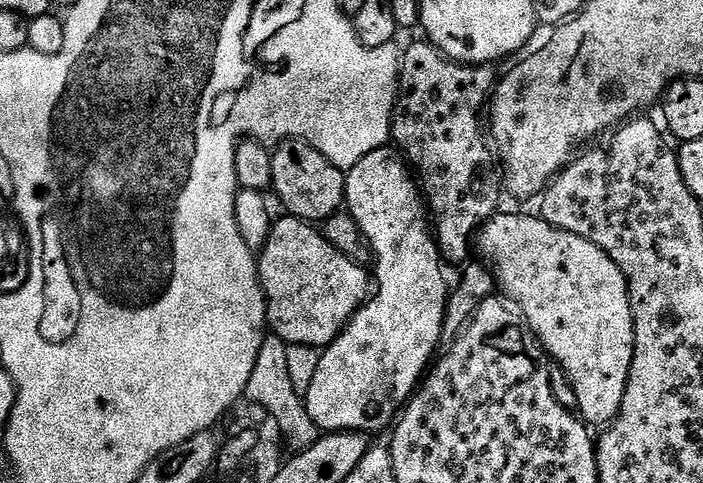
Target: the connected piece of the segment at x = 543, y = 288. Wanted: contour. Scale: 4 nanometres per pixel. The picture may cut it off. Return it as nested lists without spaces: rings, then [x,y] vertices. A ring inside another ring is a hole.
[[[508,212],[505,216],[503,214],[493,216],[478,233],[478,252],[479,248],[481,254],[485,256],[483,259],[490,265],[495,287],[515,305],[520,315],[523,316],[524,323],[531,328],[532,333],[538,337],[541,346],[544,347],[545,353],[554,361],[555,367],[560,368],[566,374],[570,386],[574,386],[574,398],[576,399],[576,408],[580,419],[596,430],[603,429],[611,424],[616,419],[617,414],[620,413],[622,398],[626,394],[626,382],[634,358],[634,342],[636,341],[636,331],[632,325],[632,307],[628,297],[628,283],[622,274],[622,270],[618,270],[616,263],[601,248],[594,246],[594,242],[590,242],[578,234],[570,234],[566,230],[550,226],[536,214],[532,214],[532,216],[515,216],[514,213]]]

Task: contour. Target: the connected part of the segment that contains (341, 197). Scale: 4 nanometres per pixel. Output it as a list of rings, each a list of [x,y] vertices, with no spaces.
[[[281,140],[271,149],[272,187],[284,203],[283,211],[289,216],[299,216],[309,222],[323,222],[346,204],[346,176],[329,157],[311,148],[303,140]]]

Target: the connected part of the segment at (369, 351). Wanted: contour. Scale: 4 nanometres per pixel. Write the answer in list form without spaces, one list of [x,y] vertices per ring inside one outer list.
[[[385,146],[374,150],[374,154],[366,154],[362,158],[362,162],[351,165],[350,211],[354,222],[362,230],[368,247],[372,250],[374,265],[376,264],[376,272],[374,268],[374,291],[369,295],[368,299],[365,300],[361,308],[353,314],[352,321],[349,322],[347,328],[341,332],[337,340],[319,353],[320,361],[314,373],[314,380],[310,384],[306,395],[306,403],[312,423],[316,425],[317,429],[323,430],[325,433],[355,432],[357,434],[373,434],[372,432],[382,431],[388,423],[389,427],[389,425],[397,419],[398,413],[407,405],[408,401],[412,399],[414,393],[417,391],[418,385],[423,381],[426,373],[429,371],[430,365],[437,355],[436,347],[442,344],[442,337],[444,335],[444,315],[446,314],[446,306],[448,305],[448,297],[450,295],[450,284],[444,281],[443,266],[445,267],[445,265],[442,263],[440,245],[436,243],[436,237],[430,231],[430,216],[426,211],[426,201],[422,195],[421,189],[418,187],[413,173],[410,171],[409,165],[405,163],[391,147]]]

